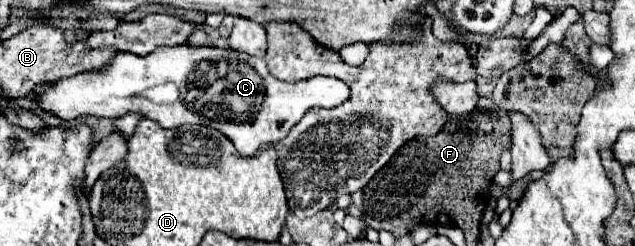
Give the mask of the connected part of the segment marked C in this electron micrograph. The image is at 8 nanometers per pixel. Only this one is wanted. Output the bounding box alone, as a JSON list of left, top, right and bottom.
[37,45,349,155]

